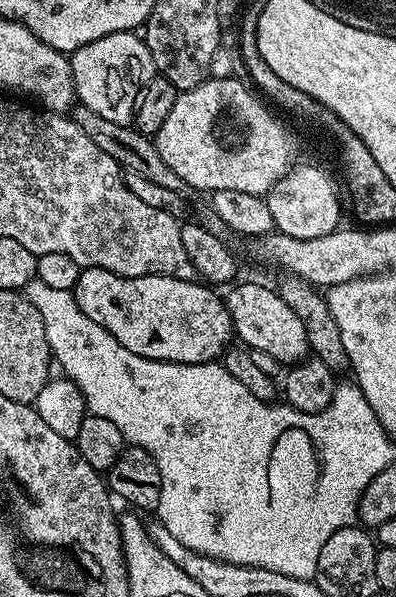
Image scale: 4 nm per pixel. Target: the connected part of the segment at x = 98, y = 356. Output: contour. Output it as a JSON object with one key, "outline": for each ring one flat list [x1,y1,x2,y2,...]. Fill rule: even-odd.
{"outline":[[35,280,27,284,24,293,44,320,44,332,53,361,62,365,61,373,73,381,83,393,87,411,96,416,104,416,104,420,112,420,112,424,120,428,129,445,144,447,152,456,152,460,156,460,156,468,160,468,160,504,156,518,164,528,168,528,172,536,176,536,177,540,184,544,184,548,228,564,266,568,269,571,282,572,286,576,313,579,316,560,320,560,320,548,328,544,328,536,332,536,332,532,355,525,360,496,364,488,368,488,370,481,378,475,378,462,374,462,374,454,370,454,370,434,362,434,362,405,366,402,358,402,362,389,357,384,350,384,347,390,335,389,334,399,320,412,300,412,291,406,265,402,252,396,252,392,248,392,248,388,244,388,244,384,240,384,240,380,236,380,236,376,228,373,217,361,200,364,157,362,151,358,136,356,136,352,128,352,128,348,124,348,124,344,116,340,116,336,112,336,103,326,96,324,96,320,88,320,84,312,80,312,73,293,69,290,48,288,48,284]]}

